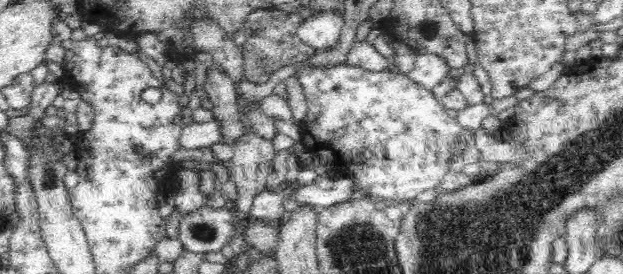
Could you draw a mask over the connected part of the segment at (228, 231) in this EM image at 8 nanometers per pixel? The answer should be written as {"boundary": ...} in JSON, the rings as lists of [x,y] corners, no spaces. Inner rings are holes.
{"boundary":[[[203,205],[197,213],[180,220],[178,239],[185,250],[205,254],[221,250],[235,238],[237,231],[235,213],[225,207],[211,209]]]}

